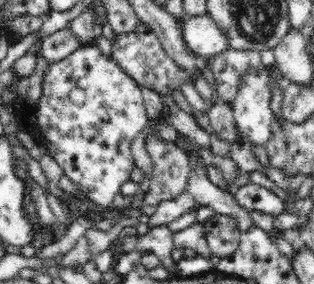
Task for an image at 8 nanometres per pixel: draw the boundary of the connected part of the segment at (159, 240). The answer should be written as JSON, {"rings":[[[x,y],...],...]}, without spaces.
{"rings":[[[160,224],[156,227],[149,229],[143,235],[127,236],[124,241],[117,243],[117,248],[120,249],[122,254],[128,252],[153,252],[160,258],[163,266],[172,266],[174,260],[170,257],[172,248],[175,247],[173,241],[173,232],[170,231],[168,225]]]}

